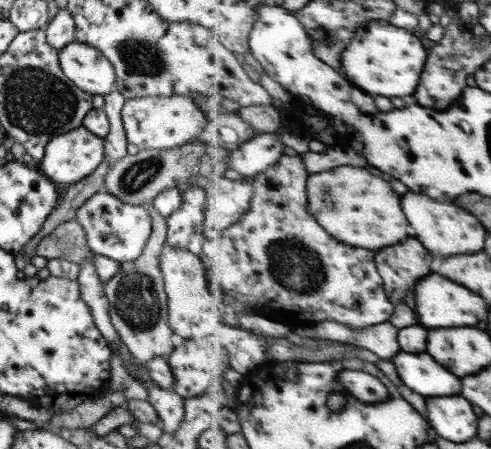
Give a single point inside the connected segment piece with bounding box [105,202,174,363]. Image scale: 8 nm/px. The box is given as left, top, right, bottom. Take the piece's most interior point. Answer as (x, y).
(138, 303)

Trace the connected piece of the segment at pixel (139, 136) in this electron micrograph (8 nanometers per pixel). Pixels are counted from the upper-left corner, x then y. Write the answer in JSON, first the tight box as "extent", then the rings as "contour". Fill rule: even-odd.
{"extent":[121,95,209,150],"contour":[[[182,95],[127,99],[121,108],[127,142],[136,144],[140,149],[168,150],[192,143],[196,136],[203,133],[209,123],[209,115],[198,106],[197,100]]]}

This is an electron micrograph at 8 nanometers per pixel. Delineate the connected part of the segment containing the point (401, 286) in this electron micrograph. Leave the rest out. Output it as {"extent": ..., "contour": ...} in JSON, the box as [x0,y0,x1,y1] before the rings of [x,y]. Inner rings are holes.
{"extent":[377,238,434,305],"contour":[[[410,238],[404,244],[378,251],[377,261],[387,292],[396,305],[404,303],[409,290],[416,290],[418,282],[432,274],[434,256],[418,238]]]}

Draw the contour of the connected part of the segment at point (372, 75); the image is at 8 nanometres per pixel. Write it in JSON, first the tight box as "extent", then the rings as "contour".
{"extent":[344,20,430,98],"contour":[[[371,20],[358,29],[352,46],[348,47],[344,56],[344,66],[358,88],[368,94],[396,98],[418,92],[428,56],[430,52],[426,50],[422,37],[414,36],[406,28],[394,26],[388,20]]]}

